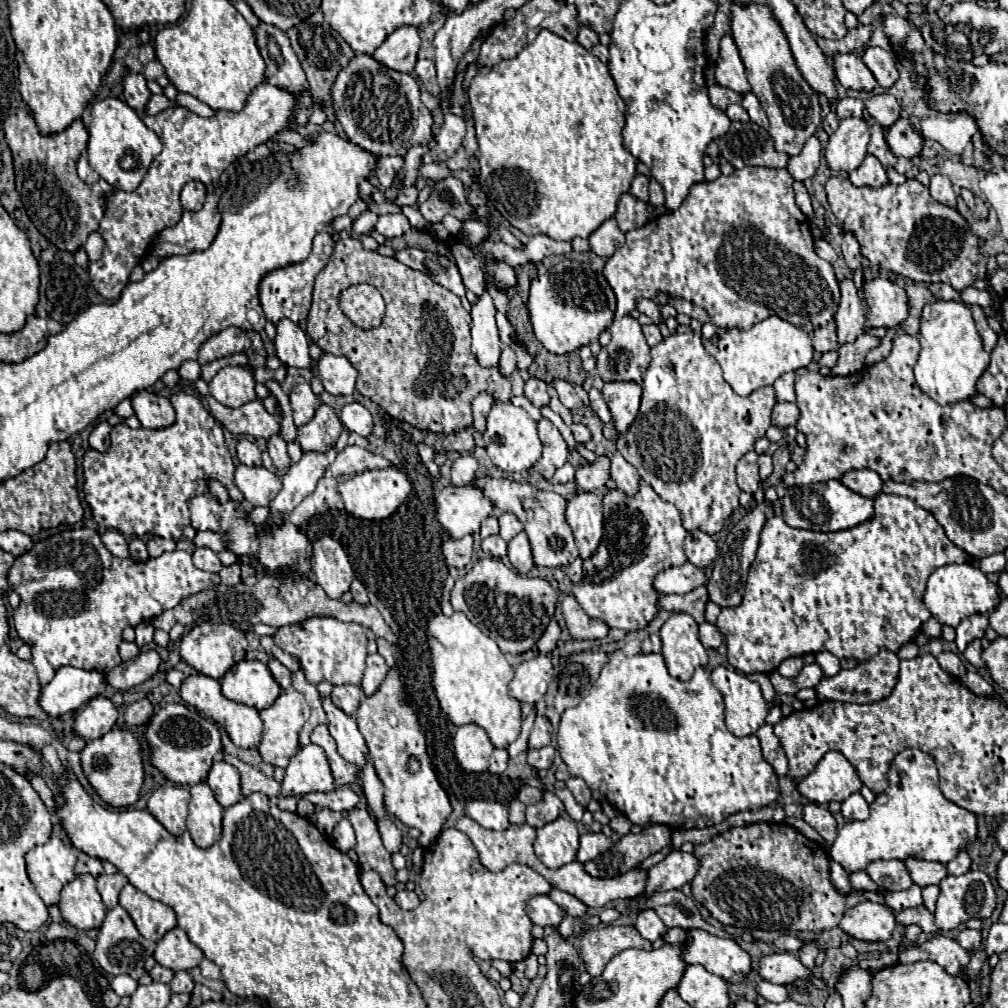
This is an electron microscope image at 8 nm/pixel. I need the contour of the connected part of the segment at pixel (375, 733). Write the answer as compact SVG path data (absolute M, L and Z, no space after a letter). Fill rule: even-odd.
M378 639L376 643L378 643L378 653L390 665L390 673L386 675L380 689L374 695L366 697L364 703L360 703L360 709L356 713L358 729L366 739L370 759L376 767L380 781L384 783L386 811L390 815L394 815L396 819L400 819L404 825L420 829L422 835L420 835L418 843L422 847L428 847L440 835L440 829L442 829L444 821L448 819L448 815L452 813L452 807L450 807L446 791L440 787L440 783L430 767L430 759L426 753L426 737L420 731L418 715L410 705L406 705L402 701L402 693L404 693L402 675L394 667L394 655L390 651L390 643L386 639ZM410 757L416 757L420 763L420 769L414 773L408 769Z

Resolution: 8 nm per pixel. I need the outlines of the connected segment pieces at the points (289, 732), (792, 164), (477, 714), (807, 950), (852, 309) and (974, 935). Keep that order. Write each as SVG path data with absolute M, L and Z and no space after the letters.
M294 689L282 691L282 695L274 701L274 705L270 705L268 709L260 711L260 717L264 721L264 729L262 729L262 741L258 745L258 751L262 755L262 759L274 767L286 767L288 761L296 755L298 751L298 735L304 727L306 719L306 701L304 695L300 695Z
M812 135L812 137L806 139L802 153L800 153L798 157L792 157L792 159L788 161L788 167L786 167L786 169L790 171L790 175L792 175L796 181L802 183L802 181L810 179L810 177L816 173L816 169L818 169L818 165L820 165L820 153L822 153L820 141Z
M454 611L450 617L432 613L428 617L428 649L432 655L432 683L440 709L454 725L476 723L492 739L494 747L508 747L520 735L520 703L510 699L508 683L514 667L506 661L498 645L484 635L464 613Z
M814 943L804 945L804 947L800 949L800 961L802 961L806 967L814 969L814 967L816 967L816 957L818 957L818 953L820 953L818 945L814 945Z
M842 281L840 283L842 299L836 311L836 325L838 325L838 343L854 343L866 327L864 319L864 309L862 309L862 299L858 297L858 291L852 281Z
M964 929L964 931L960 931L960 935L956 937L956 941L958 941L966 951L976 951L976 949L980 949L982 935L980 935L980 931L976 931L976 929Z

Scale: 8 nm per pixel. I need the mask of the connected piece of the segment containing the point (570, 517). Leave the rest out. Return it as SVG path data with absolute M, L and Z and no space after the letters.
M588 491L576 493L568 501L566 521L574 533L576 545L580 549L580 557L588 559L596 551L596 545L600 543L604 529L602 513L600 513L600 497Z

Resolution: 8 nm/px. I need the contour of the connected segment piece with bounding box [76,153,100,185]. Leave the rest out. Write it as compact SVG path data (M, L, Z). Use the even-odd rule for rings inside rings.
M86 153L80 155L80 159L78 159L76 165L78 165L78 177L80 177L84 183L92 185L92 183L96 183L96 181L100 179L100 175L90 167L90 163L88 163L88 159L86 159Z

